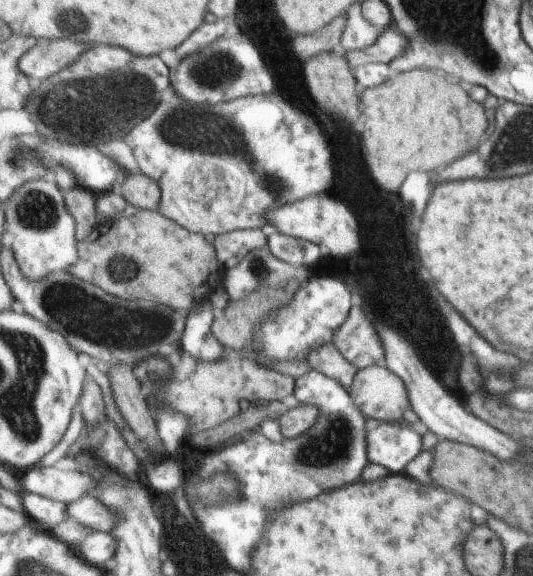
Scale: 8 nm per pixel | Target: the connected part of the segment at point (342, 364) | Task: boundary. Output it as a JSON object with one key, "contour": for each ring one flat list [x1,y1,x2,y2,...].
{"contour":[[334,343,322,345,318,352,311,353,309,364,314,371,337,380,345,389,348,389,348,392,350,392,355,376,359,371,349,360,344,358]]}

